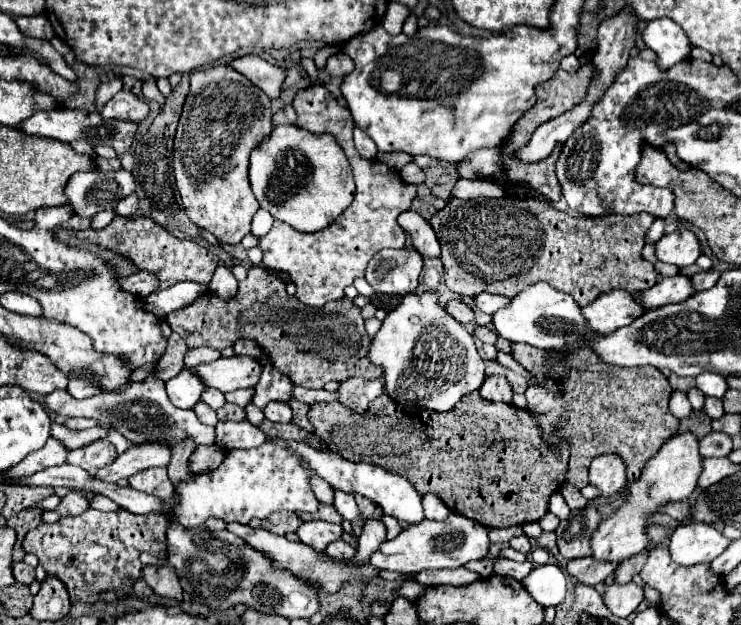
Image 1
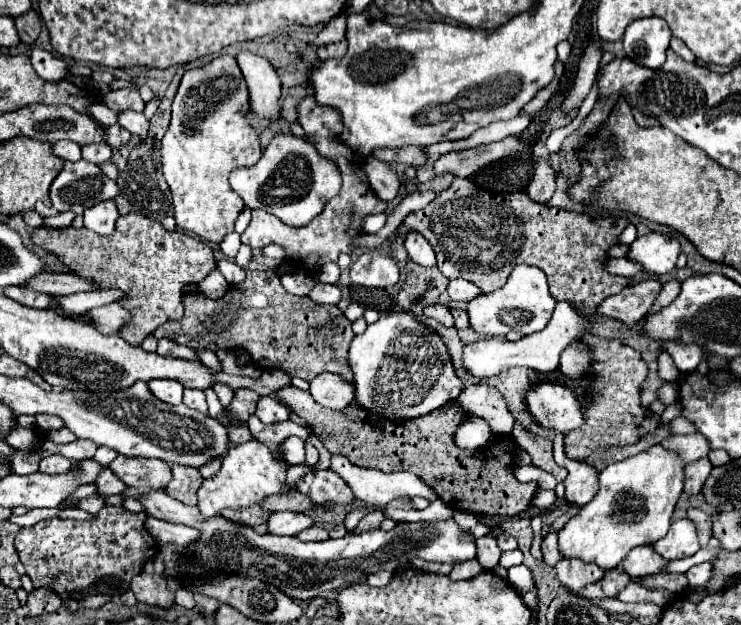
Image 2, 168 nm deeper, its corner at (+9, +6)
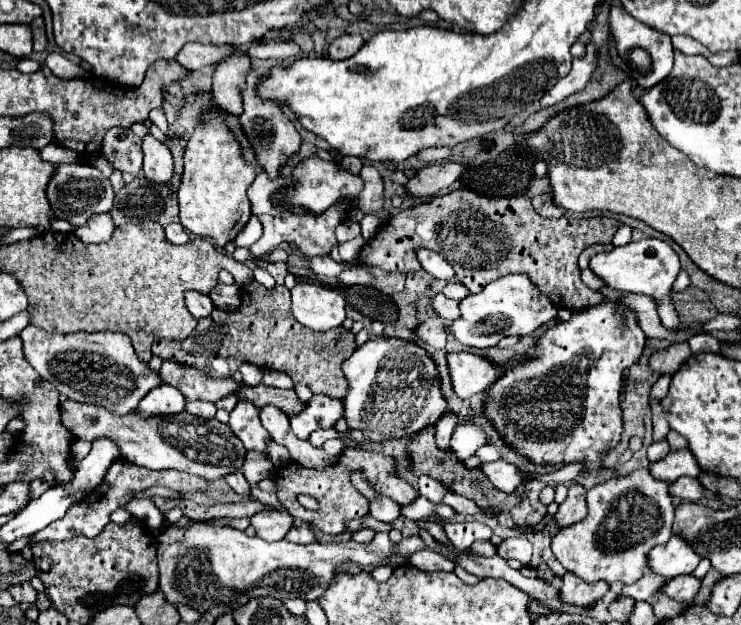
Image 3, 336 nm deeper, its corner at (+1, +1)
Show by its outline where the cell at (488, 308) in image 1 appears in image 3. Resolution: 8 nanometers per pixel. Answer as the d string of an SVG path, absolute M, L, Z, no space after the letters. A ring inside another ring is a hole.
M449 282L445 288L443 288L443 294L447 296L447 298L453 298L453 300L463 300L467 294L469 294L469 290L461 284L461 282Z

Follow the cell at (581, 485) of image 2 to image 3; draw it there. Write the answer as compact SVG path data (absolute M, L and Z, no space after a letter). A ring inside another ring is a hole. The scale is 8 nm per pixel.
M579 484L569 486L569 496L565 498L565 502L559 504L559 510L555 512L555 522L559 528L571 526L575 522L579 522L587 512L587 504L585 504L585 488Z

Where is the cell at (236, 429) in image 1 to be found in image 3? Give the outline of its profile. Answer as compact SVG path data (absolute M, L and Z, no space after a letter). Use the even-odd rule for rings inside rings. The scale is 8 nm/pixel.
M313 396L299 414L291 416L291 428L297 438L307 440L313 430L329 428L339 418L343 418L341 400L327 396Z

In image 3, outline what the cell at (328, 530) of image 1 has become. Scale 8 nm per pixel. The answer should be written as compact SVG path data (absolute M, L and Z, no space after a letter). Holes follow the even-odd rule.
M261 510L259 514L253 514L249 518L251 526L255 528L255 534L267 542L275 542L281 540L287 530L293 526L293 518L287 512L279 512L279 510Z

